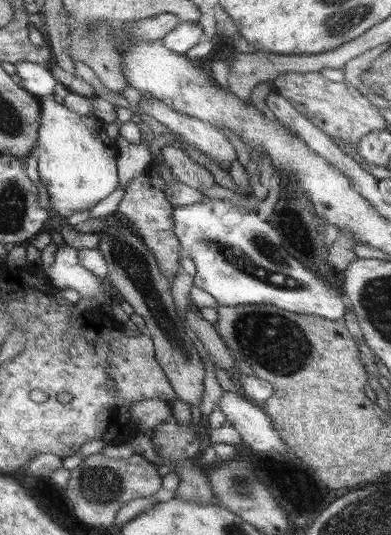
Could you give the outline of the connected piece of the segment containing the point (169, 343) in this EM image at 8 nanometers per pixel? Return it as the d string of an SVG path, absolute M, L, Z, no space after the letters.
M120 219L120 222L102 228L98 234L97 249L107 261L110 283L122 295L124 302L130 303L134 312L144 319L145 333L152 339L162 372L180 400L200 407L203 400L205 367L195 343L186 335L183 322L176 313L171 295L172 279L162 277L154 254L124 220Z

